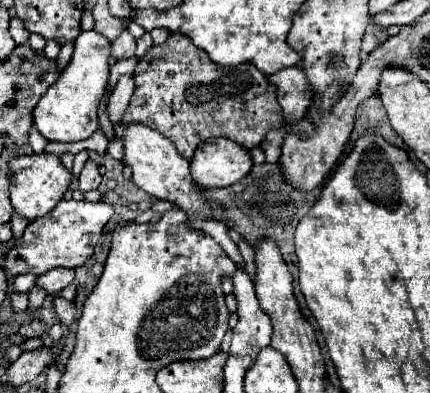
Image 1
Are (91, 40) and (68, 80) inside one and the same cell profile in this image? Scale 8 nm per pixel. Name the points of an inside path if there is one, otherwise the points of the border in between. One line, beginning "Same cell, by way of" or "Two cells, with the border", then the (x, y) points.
Same cell, by way of (78, 58)

